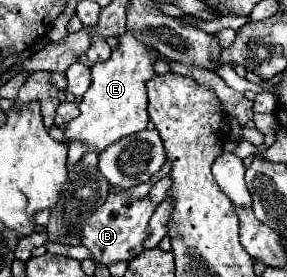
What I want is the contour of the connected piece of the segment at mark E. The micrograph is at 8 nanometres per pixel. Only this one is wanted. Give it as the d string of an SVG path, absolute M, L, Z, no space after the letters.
M130 32L118 38L120 46L112 52L110 60L94 64L92 70L92 84L84 98L80 100L80 116L70 120L64 128L64 144L82 142L86 150L106 150L106 146L126 138L130 134L146 130L148 112L146 112L146 82L154 76L152 62L156 54L150 46L138 42Z

